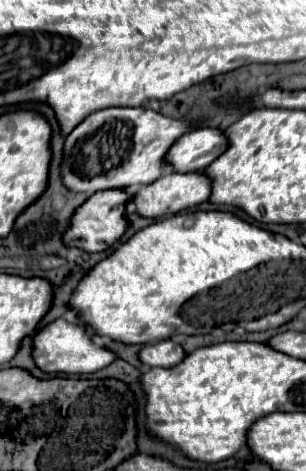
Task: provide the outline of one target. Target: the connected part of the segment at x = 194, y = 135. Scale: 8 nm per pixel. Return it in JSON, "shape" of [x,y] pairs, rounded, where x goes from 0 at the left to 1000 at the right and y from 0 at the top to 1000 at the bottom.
{"shape":[[[637,274],[592,287],[546,321],[546,350],[578,367],[663,363],[742,316],[742,295],[716,274]]]}

